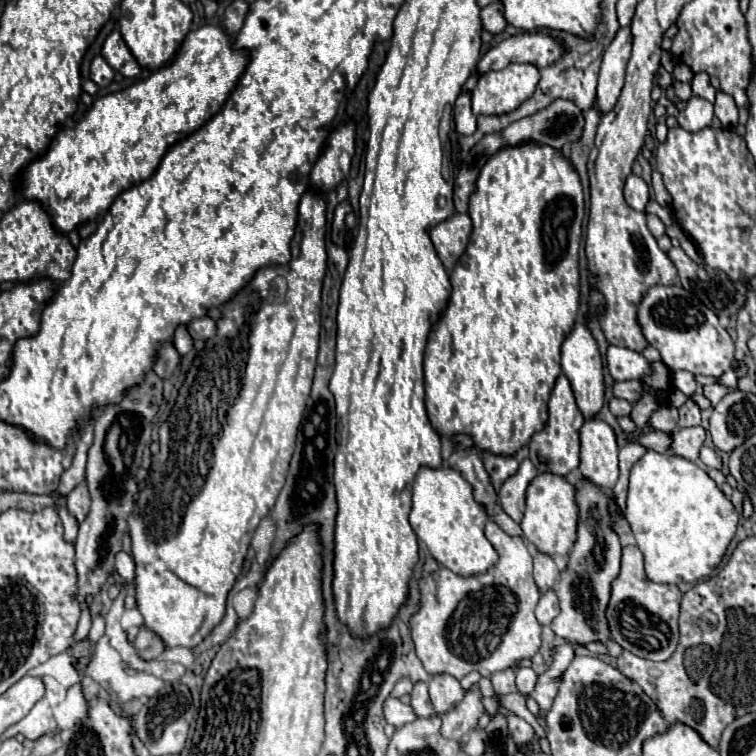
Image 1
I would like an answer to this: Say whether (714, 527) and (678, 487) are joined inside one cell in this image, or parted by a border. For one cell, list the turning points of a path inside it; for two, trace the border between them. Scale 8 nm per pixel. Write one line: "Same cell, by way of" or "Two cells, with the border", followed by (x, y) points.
Same cell, by way of (700, 505)

